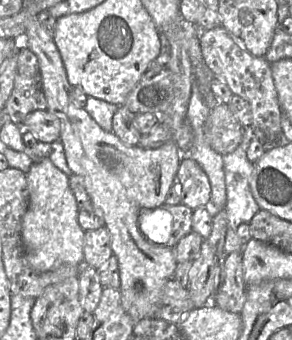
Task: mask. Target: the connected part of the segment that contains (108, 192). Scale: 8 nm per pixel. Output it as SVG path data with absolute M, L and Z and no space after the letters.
M37 16L30 19L24 35L19 37L23 46L38 58L46 110L60 121L59 141L63 144L68 167L84 179L92 207L109 231L111 250L118 261L121 305L134 322L155 318L165 285L176 269L175 247L157 247L148 241L139 229L139 218L143 211L165 204L182 154L172 140L156 149L127 146L113 132L104 131L84 108L76 106L60 53Z

